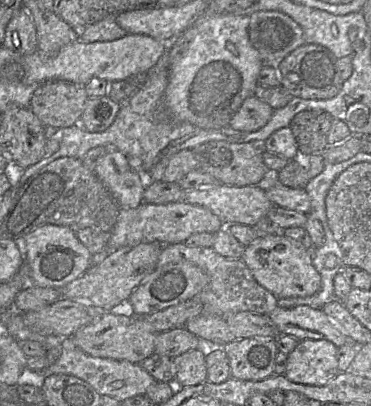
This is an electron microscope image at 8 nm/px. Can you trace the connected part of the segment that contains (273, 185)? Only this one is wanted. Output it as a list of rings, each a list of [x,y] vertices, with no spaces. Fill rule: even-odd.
[[[269,172],[268,176],[256,186],[265,190],[273,205],[305,214],[311,211],[311,200],[305,189],[295,189],[279,184],[277,174]]]

